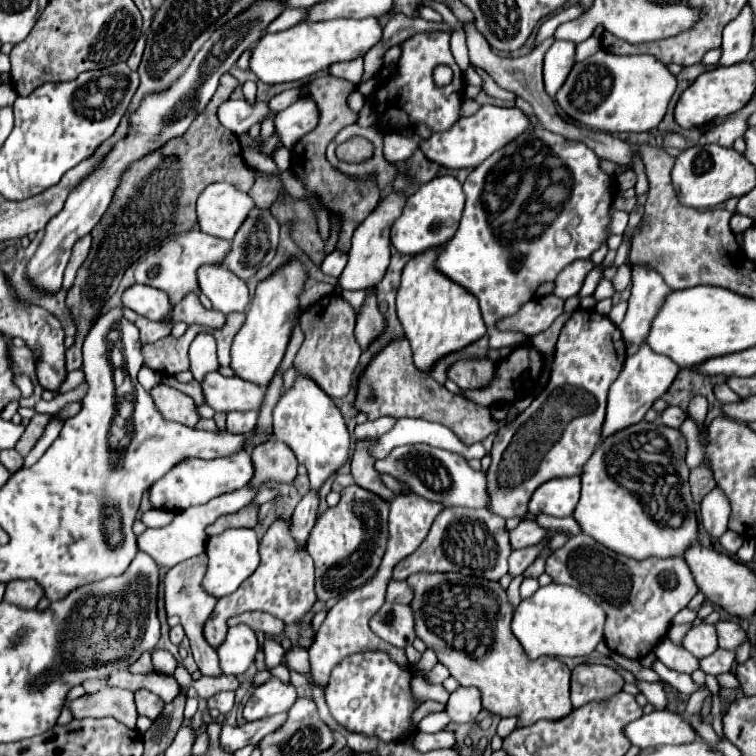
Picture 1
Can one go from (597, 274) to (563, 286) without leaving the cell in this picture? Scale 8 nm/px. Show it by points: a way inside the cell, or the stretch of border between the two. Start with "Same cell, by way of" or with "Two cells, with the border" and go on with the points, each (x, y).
Two cells, with the border (576, 294), (578, 290), (583, 286), (585, 278), (587, 277), (589, 272), (594, 268), (594, 266)

